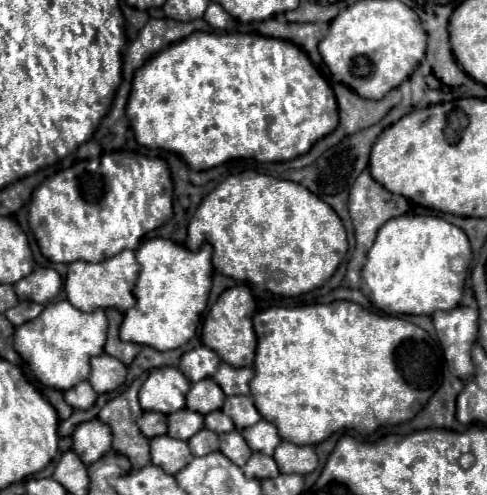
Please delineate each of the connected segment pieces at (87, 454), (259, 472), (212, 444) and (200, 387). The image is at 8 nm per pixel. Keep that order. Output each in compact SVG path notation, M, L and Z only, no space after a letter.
M98 419L80 423L74 431L74 453L80 455L80 459L90 465L98 461L102 455L110 451L112 445L112 433L108 431L106 423L100 423Z
M252 453L252 457L248 459L248 463L242 467L244 475L250 477L250 479L268 479L268 477L276 477L280 475L278 473L278 467L276 467L276 461L268 455L260 455L260 453Z
M202 429L198 431L190 441L188 445L192 447L192 453L194 455L208 455L212 451L218 451L218 435L214 431L208 431L208 429Z
M202 379L200 383L192 383L192 391L188 391L186 409L196 413L212 413L216 409L222 409L226 395L212 383L212 379Z

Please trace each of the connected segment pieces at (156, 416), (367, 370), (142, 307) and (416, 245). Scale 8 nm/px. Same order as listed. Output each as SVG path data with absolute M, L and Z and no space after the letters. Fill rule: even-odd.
M146 411L138 419L138 427L140 427L140 431L142 431L144 437L152 439L156 435L164 435L166 433L168 419L166 419L166 415L160 415L160 413L154 413L154 411Z
M352 301L290 309L270 307L256 313L252 323L258 337L254 377L250 381L252 401L264 419L276 423L280 437L296 445L322 443L340 429L370 435L382 425L406 423L426 407L442 383L444 357L436 339L408 320L366 311Z
M150 239L136 251L140 275L134 289L136 305L124 313L120 339L150 345L168 351L184 345L208 310L208 293L212 287L212 247L204 243L200 251L188 251L170 239Z
M400 215L378 231L368 251L368 261L362 267L362 287L368 287L372 303L390 315L432 315L434 311L450 311L458 307L462 299L470 257L470 241L456 225L434 215Z

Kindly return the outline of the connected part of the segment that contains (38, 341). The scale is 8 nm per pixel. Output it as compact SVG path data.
M54 301L44 307L44 311L20 325L14 335L14 349L28 363L34 379L44 387L66 391L90 375L90 359L104 353L108 333L108 319L104 311L84 313L72 307L70 301Z

